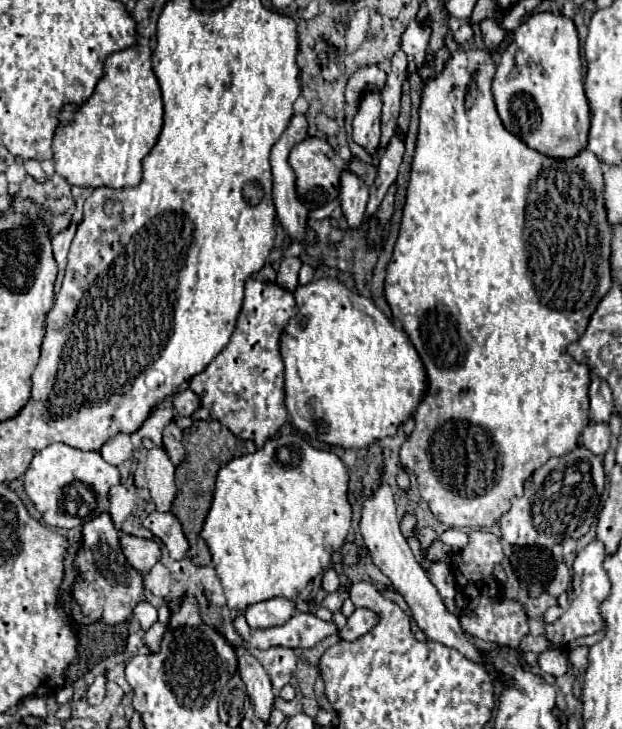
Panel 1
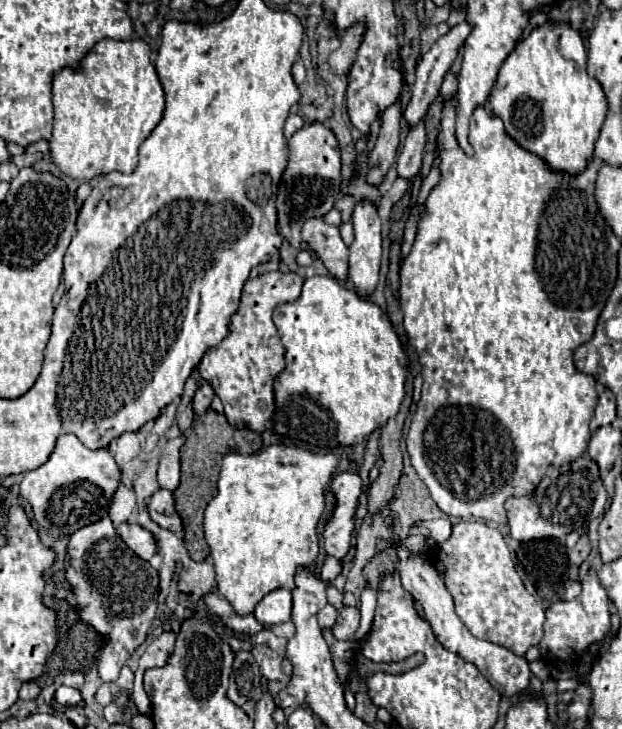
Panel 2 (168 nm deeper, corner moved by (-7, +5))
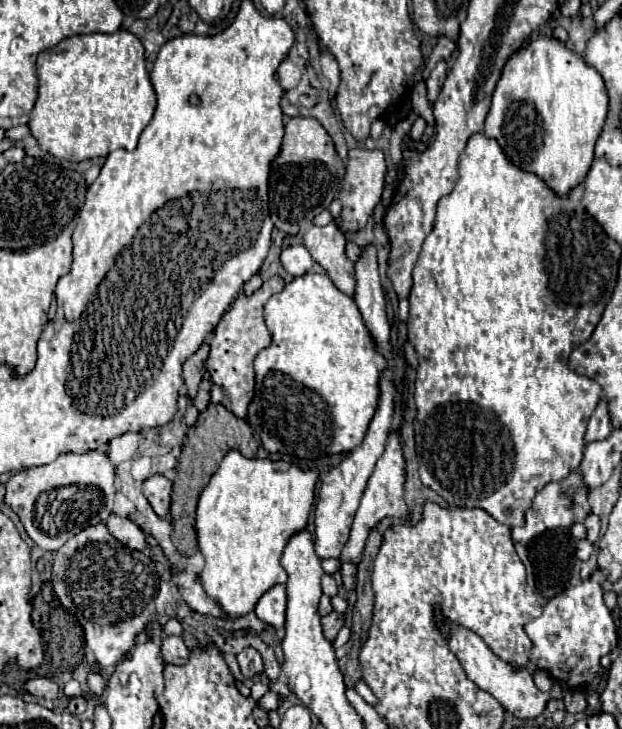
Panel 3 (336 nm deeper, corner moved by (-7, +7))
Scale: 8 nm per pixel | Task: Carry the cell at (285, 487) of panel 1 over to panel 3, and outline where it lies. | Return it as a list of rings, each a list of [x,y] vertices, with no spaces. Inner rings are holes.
[[[238,451],[226,453],[218,471],[210,477],[204,487],[198,509],[196,509],[196,535],[198,549],[204,555],[206,567],[198,575],[206,595],[218,603],[218,607],[230,617],[238,619],[250,613],[256,601],[274,585],[286,583],[286,571],[280,565],[280,555],[288,543],[288,539],[306,527],[308,513],[314,505],[314,485],[318,479],[316,469],[302,471],[296,465],[288,465],[286,461],[270,461],[270,459],[246,459]]]

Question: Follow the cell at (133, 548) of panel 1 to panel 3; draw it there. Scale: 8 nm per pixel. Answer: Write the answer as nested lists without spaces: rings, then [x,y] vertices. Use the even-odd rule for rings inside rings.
[[[110,515],[108,521],[106,521],[106,527],[108,527],[108,531],[110,531],[118,541],[122,541],[126,547],[136,549],[136,551],[146,551],[144,533],[142,533],[142,529],[140,529],[136,523],[132,523],[130,519],[120,517],[120,515]]]

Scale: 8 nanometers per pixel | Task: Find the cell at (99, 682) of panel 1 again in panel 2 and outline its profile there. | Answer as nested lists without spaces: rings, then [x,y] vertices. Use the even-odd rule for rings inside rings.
[[[110,517],[72,533],[68,541],[68,557],[66,579],[78,599],[80,617],[106,637],[98,661],[98,675],[104,683],[112,683],[118,679],[126,659],[144,643],[148,629],[156,619],[158,571],[126,547]]]

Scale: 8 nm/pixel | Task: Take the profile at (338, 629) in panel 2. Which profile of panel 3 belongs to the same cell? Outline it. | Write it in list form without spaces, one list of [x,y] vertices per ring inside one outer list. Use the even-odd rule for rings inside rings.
[[[336,611],[324,615],[324,617],[322,617],[322,631],[324,631],[324,637],[326,637],[328,641],[334,641],[334,637],[336,637],[338,631],[342,629],[342,625],[344,625],[344,617],[338,615]]]

